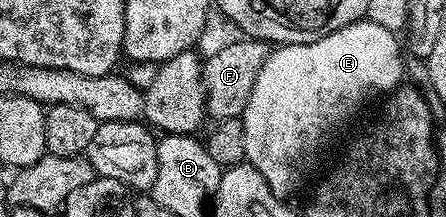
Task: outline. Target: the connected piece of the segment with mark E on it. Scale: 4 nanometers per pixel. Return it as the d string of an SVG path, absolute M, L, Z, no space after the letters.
M366 19L349 23L341 27L341 31L333 31L316 41L272 48L257 75L257 83L253 83L249 103L241 118L245 127L246 164L261 171L275 197L287 199L298 187L303 177L303 164L318 147L319 140L342 121L349 120L370 97L378 93L387 95L400 88L402 81L399 80L404 77L405 53L400 38L393 31L385 31L385 27Z

